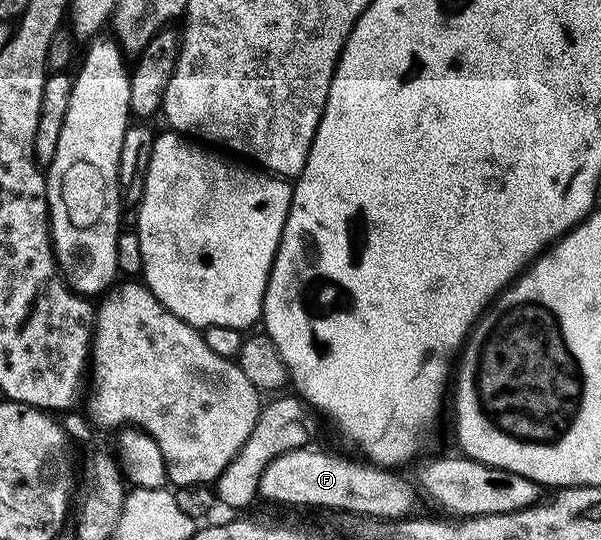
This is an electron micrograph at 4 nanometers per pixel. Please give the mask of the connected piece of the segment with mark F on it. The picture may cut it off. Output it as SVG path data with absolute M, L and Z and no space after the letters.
M312 446L300 447L294 451L283 453L275 457L263 469L259 481L259 495L269 503L282 503L285 507L326 507L329 511L350 511L353 517L367 517L371 515L377 521L394 521L414 514L419 500L418 490L410 487L392 470L372 465L363 461L355 463L344 459L341 455L332 455L329 451L313 451Z

